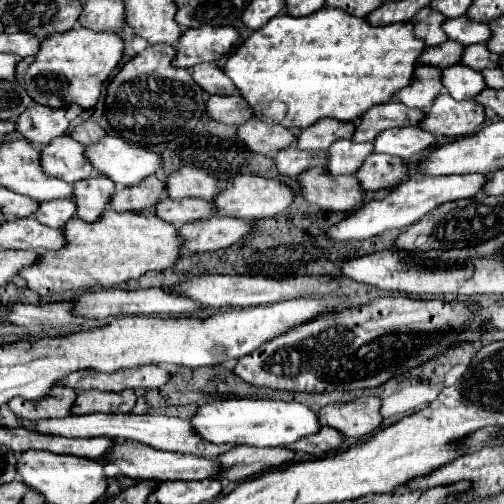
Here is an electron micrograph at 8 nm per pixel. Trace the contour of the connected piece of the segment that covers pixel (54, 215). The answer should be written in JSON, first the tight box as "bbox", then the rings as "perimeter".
{"bbox":[37,200,77,228],"perimeter":[[[49,200],[37,210],[37,220],[51,228],[65,228],[65,224],[77,216],[77,204],[73,200]]]}

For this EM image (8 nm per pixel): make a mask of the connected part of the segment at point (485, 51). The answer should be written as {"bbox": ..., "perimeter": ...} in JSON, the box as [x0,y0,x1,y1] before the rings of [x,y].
{"bbox":[465,44,499,70],"perimeter":[[[473,44],[465,48],[465,64],[469,64],[469,68],[477,68],[477,70],[485,70],[485,68],[497,68],[499,66],[499,54],[489,52],[489,48],[485,44]]]}

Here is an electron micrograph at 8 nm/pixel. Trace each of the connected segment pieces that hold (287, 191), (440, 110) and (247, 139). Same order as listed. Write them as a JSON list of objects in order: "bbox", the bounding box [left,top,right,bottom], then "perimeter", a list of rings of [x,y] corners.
[{"bbox":[215,176,295,220],"perimeter":[[[237,176],[233,184],[229,184],[225,192],[221,192],[221,196],[217,196],[215,204],[217,204],[217,212],[221,212],[223,216],[233,216],[243,220],[261,220],[261,218],[271,218],[281,214],[285,208],[291,206],[293,200],[295,200],[295,190],[285,186],[279,180],[269,180],[261,176]]]},{"bbox":[421,92,485,138],"perimeter":[[[447,92],[441,94],[433,108],[427,112],[427,120],[421,126],[437,136],[461,138],[477,132],[485,122],[485,108],[477,100],[457,102]]]},{"bbox":[237,118,297,156],"perimeter":[[[257,118],[239,126],[237,132],[249,150],[253,150],[257,154],[265,154],[265,156],[275,154],[275,152],[291,146],[297,140],[297,130],[291,130],[285,126],[275,128]]]}]

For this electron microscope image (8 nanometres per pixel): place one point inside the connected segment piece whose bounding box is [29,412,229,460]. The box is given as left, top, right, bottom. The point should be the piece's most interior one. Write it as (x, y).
(163, 432)

